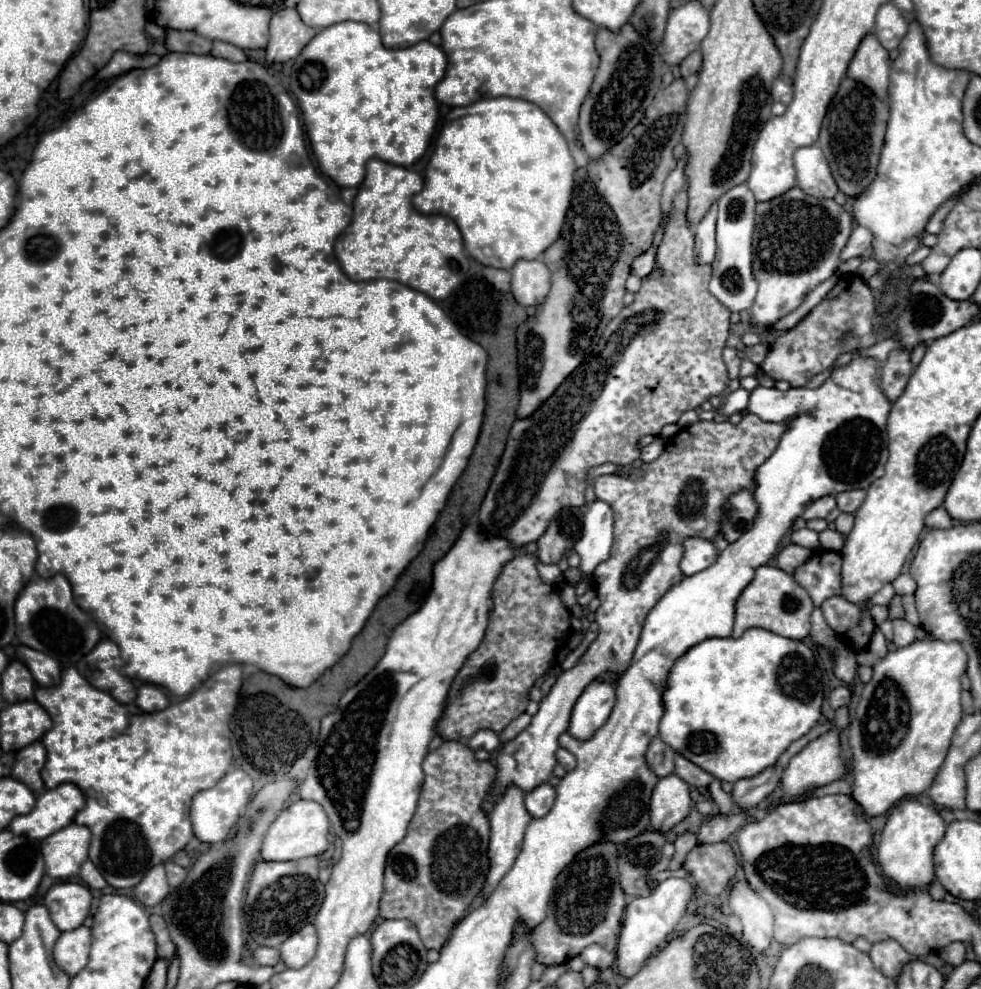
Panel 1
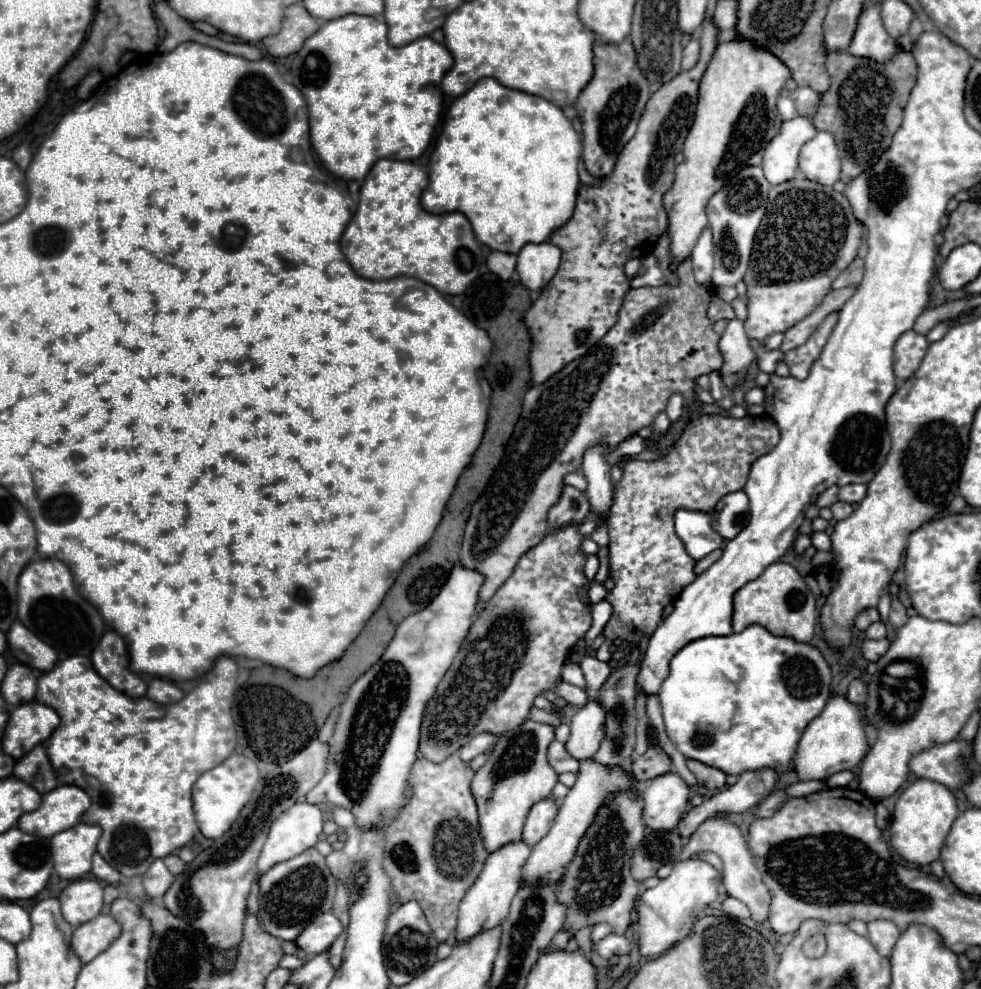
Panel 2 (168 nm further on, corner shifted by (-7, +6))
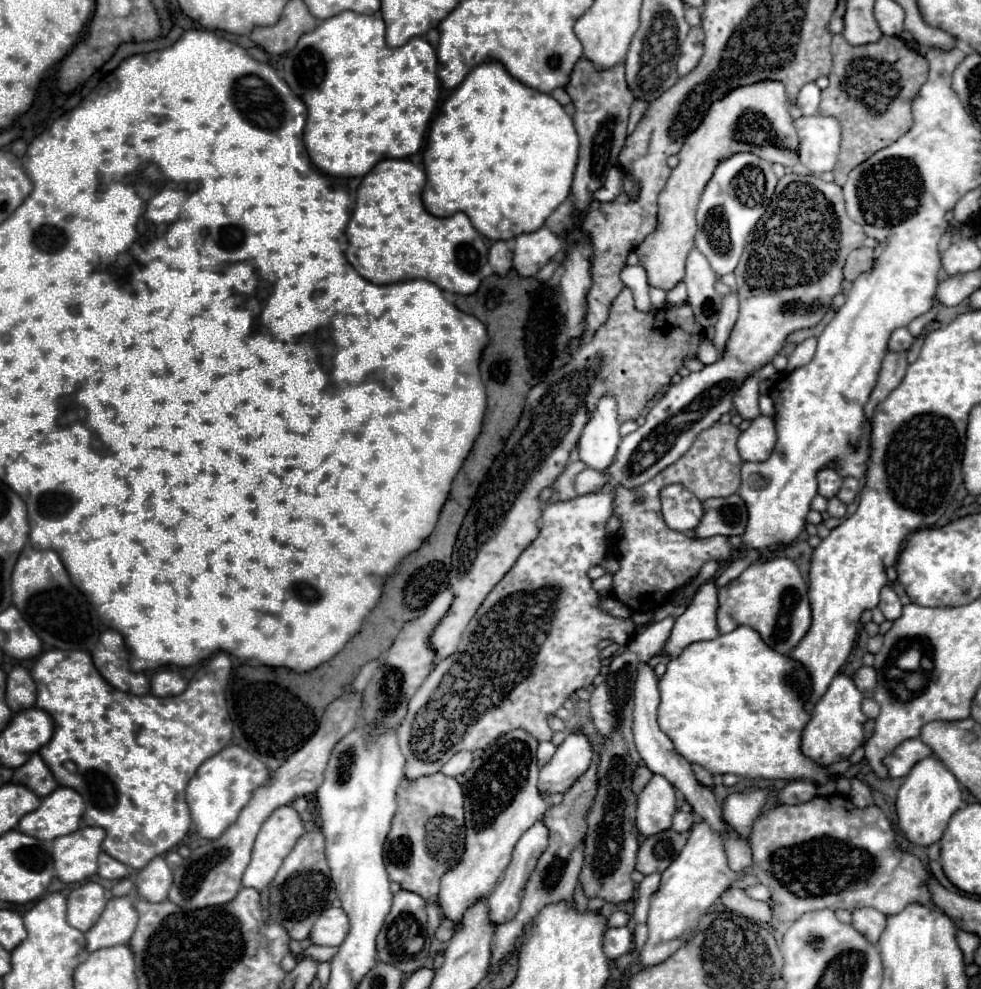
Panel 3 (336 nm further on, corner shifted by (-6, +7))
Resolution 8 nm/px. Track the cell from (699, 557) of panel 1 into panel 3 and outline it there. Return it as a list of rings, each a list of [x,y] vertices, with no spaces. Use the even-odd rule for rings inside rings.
[[[669,485],[661,491],[661,505],[663,505],[663,519],[665,523],[679,531],[693,531],[703,517],[703,505],[691,491],[681,485]]]

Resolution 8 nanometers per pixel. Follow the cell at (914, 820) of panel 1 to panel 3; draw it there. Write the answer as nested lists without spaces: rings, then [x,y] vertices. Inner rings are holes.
[[[935,757],[923,759],[911,769],[911,773],[905,777],[897,793],[895,809],[897,809],[899,829],[913,845],[929,847],[941,839],[951,815],[959,809],[959,805],[961,805],[961,789],[955,775],[951,775],[951,771],[943,767],[939,759]]]

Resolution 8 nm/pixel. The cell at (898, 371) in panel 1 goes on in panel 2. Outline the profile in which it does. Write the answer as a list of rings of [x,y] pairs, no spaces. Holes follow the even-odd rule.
[[[914,330],[904,332],[894,344],[894,374],[900,380],[912,376],[912,372],[920,366],[920,360],[924,358],[928,346],[930,342],[922,334]]]

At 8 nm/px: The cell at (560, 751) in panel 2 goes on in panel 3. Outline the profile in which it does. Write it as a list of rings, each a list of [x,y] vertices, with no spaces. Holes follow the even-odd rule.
[[[547,741],[547,743],[539,743],[539,751],[537,751],[539,767],[547,765],[547,763],[549,763],[549,759],[553,757],[553,753],[555,753],[555,751],[557,751],[557,747],[555,747],[551,741]]]

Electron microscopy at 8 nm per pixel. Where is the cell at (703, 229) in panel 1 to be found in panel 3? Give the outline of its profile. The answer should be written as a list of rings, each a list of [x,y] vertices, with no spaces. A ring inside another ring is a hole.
[[[693,249],[687,257],[687,273],[683,281],[689,291],[689,303],[695,311],[695,319],[705,329],[713,327],[723,299],[715,291],[717,275],[711,271],[707,257],[699,249]]]

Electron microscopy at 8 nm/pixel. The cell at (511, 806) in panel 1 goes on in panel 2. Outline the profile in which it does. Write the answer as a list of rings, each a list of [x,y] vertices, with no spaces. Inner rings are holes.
[[[522,840],[508,844],[508,846],[502,846],[500,850],[488,854],[484,870],[480,872],[480,876],[476,878],[476,882],[472,884],[472,888],[464,894],[464,898],[460,902],[458,926],[456,926],[456,944],[468,942],[468,940],[472,940],[472,936],[480,934],[482,930],[496,928],[506,920],[510,902],[520,888],[522,866],[526,864],[528,856],[530,856],[530,848]]]

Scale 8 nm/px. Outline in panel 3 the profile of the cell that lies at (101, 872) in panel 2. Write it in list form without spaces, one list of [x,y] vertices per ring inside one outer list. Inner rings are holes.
[[[101,853],[99,855],[99,875],[103,877],[103,879],[113,879],[113,881],[117,881],[117,879],[123,879],[123,877],[127,877],[127,867],[123,865],[123,863],[119,863],[117,859],[111,859],[107,853]]]

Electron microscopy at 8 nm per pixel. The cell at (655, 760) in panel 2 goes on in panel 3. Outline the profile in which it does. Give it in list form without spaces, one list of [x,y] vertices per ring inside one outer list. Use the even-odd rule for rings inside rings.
[[[639,765],[635,769],[635,775],[633,775],[633,791],[635,793],[641,793],[641,789],[649,783],[649,779],[653,777],[653,773],[645,767],[645,765]]]

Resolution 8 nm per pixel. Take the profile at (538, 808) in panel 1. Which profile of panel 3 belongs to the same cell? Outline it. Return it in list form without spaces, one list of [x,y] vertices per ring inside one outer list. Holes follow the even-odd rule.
[[[543,819],[535,821],[519,839],[519,843],[515,845],[515,851],[513,851],[513,859],[503,875],[503,879],[499,881],[499,885],[495,887],[495,891],[489,895],[489,915],[491,915],[491,921],[493,923],[505,923],[505,921],[511,921],[515,917],[515,913],[519,911],[519,903],[521,903],[521,895],[523,895],[523,887],[531,875],[531,871],[535,869],[535,863],[539,859],[539,855],[547,849],[547,841],[549,841],[549,829],[545,825]]]

